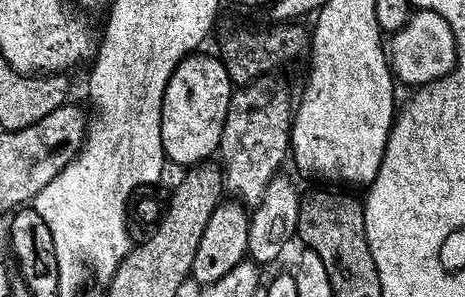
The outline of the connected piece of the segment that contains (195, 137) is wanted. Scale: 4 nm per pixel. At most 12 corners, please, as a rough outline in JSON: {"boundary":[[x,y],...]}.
{"boundary":[[183,57],[162,100],[162,150],[189,167],[219,152],[226,62]]}

